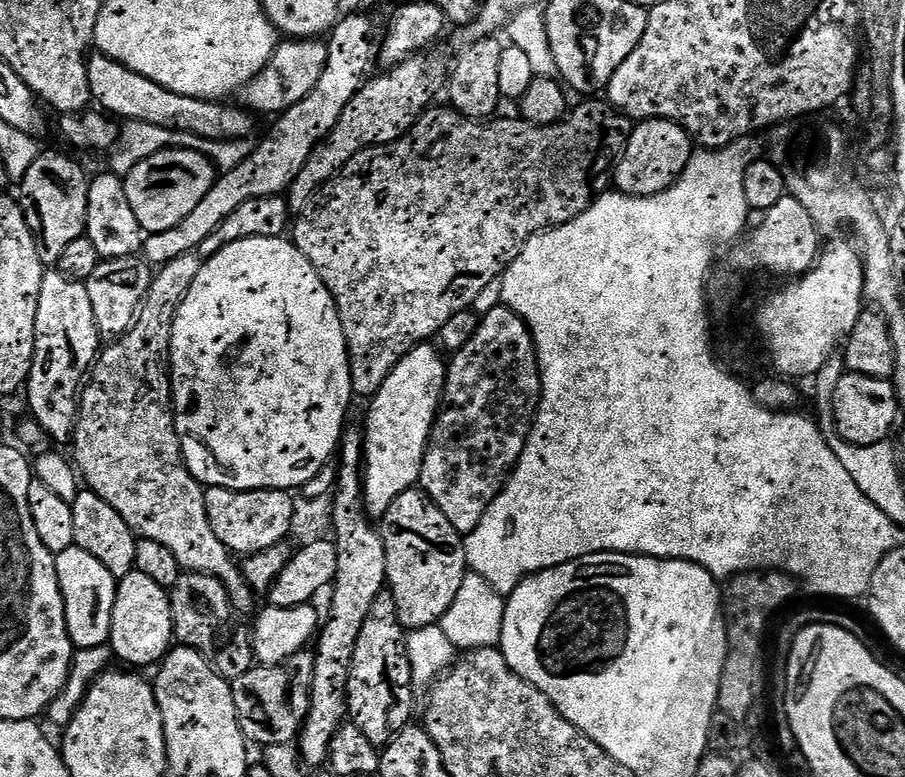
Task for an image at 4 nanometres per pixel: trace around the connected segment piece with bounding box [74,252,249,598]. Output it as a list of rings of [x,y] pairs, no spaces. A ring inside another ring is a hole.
[[[187,252],[182,254],[182,258],[174,258],[174,262],[159,265],[152,277],[150,290],[140,304],[136,321],[120,339],[111,341],[97,355],[96,363],[92,365],[90,375],[78,396],[74,464],[83,483],[91,491],[98,493],[107,504],[114,506],[114,510],[122,514],[122,518],[137,537],[145,540],[161,539],[164,533],[160,532],[170,531],[176,524],[176,516],[180,516],[178,555],[181,569],[216,576],[228,588],[228,595],[234,598],[238,596],[240,589],[249,589],[248,583],[244,580],[237,561],[236,564],[232,561],[235,559],[230,555],[227,546],[210,526],[204,501],[205,485],[194,479],[192,471],[184,462],[184,451],[180,449],[180,439],[176,433],[174,388],[171,383],[168,385],[174,318],[180,309],[180,303],[186,298],[188,288],[194,286],[194,278],[198,278],[201,263],[201,257],[196,252]]]

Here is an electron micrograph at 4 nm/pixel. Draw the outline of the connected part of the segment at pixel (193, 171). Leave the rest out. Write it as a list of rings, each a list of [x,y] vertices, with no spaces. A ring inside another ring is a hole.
[[[191,147],[168,148],[138,162],[123,177],[126,198],[130,198],[130,210],[134,210],[134,218],[140,220],[140,227],[145,233],[161,232],[178,226],[178,222],[186,218],[189,209],[187,180],[213,175],[214,168],[209,157],[192,151]]]

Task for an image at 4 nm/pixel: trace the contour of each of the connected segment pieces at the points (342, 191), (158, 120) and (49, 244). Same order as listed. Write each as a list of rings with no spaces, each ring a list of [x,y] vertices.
[[[588,98],[585,104],[580,104],[576,109],[574,107],[564,116],[563,119],[557,121],[556,124],[546,125],[540,127],[536,124],[529,124],[527,121],[521,118],[515,118],[515,120],[500,120],[501,118],[492,118],[487,122],[481,123],[479,120],[470,120],[466,116],[460,115],[459,112],[453,110],[451,107],[443,106],[444,108],[439,108],[439,106],[433,106],[428,109],[427,112],[421,116],[420,120],[415,124],[415,126],[405,134],[400,140],[394,141],[392,144],[384,144],[381,148],[367,148],[358,153],[354,158],[350,158],[350,162],[346,162],[346,166],[341,170],[341,172],[336,173],[331,180],[327,180],[320,188],[320,191],[312,197],[312,203],[304,209],[302,213],[302,219],[304,219],[304,225],[300,228],[300,233],[294,236],[295,243],[298,245],[300,253],[311,262],[314,266],[316,273],[322,278],[322,282],[328,288],[328,292],[332,295],[332,300],[336,304],[336,312],[340,316],[340,321],[342,322],[342,330],[344,331],[344,347],[346,349],[346,367],[348,370],[348,380],[352,388],[360,396],[365,396],[365,398],[371,398],[378,394],[380,387],[386,382],[389,372],[391,372],[392,367],[402,359],[408,351],[414,347],[417,342],[427,341],[428,336],[435,334],[439,328],[444,328],[452,319],[455,318],[459,312],[464,312],[468,308],[468,304],[472,304],[488,287],[495,285],[497,281],[503,277],[506,269],[511,266],[512,260],[520,253],[520,247],[522,247],[531,236],[538,235],[539,232],[543,232],[549,228],[557,228],[562,226],[566,222],[570,222],[574,218],[581,216],[584,211],[589,206],[590,195],[588,196],[588,191],[592,188],[592,176],[588,172],[592,172],[596,168],[596,164],[600,164],[604,159],[607,158],[608,152],[613,152],[613,154],[619,154],[623,152],[625,144],[628,143],[628,138],[630,135],[630,121],[627,116],[616,111],[611,104],[605,102],[600,98]]]
[[[94,52],[89,55],[87,82],[90,83],[93,101],[105,113],[124,122],[129,120],[146,122],[150,126],[162,126],[171,132],[185,132],[190,138],[196,139],[197,136],[198,139],[206,140],[206,142],[242,140],[251,137],[251,132],[256,128],[255,122],[252,121],[252,118],[254,118],[253,113],[244,106],[237,106],[238,108],[235,108],[234,105],[228,104],[232,102],[199,100],[198,98],[190,98],[186,94],[174,94],[172,91],[158,86],[158,82],[150,82],[150,78],[146,78],[126,66],[122,66],[117,60],[110,59],[109,56],[101,52]]]
[[[56,152],[37,155],[25,176],[18,181],[18,206],[24,212],[26,226],[30,226],[45,266],[55,266],[58,258],[62,258],[62,250],[66,250],[74,238],[85,235],[89,183],[89,177],[84,177],[83,170],[70,157],[59,156]]]

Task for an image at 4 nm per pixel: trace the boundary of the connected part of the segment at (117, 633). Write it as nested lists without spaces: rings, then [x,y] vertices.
[[[133,570],[130,574],[119,577],[116,585],[116,597],[114,598],[114,614],[112,615],[112,638],[110,649],[120,660],[125,660],[125,665],[153,664],[159,665],[168,655],[174,644],[172,630],[172,602],[169,593],[154,578],[146,578],[146,574]]]

